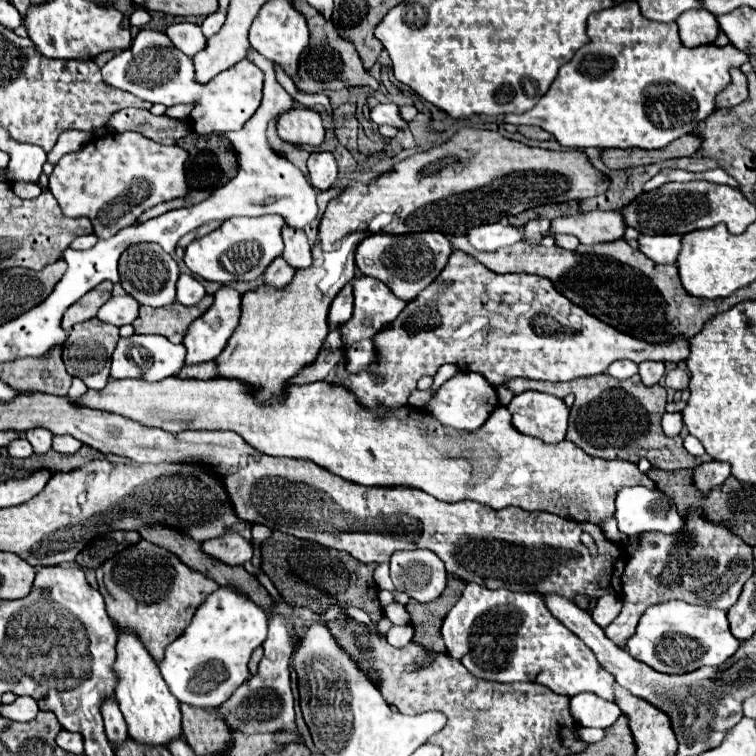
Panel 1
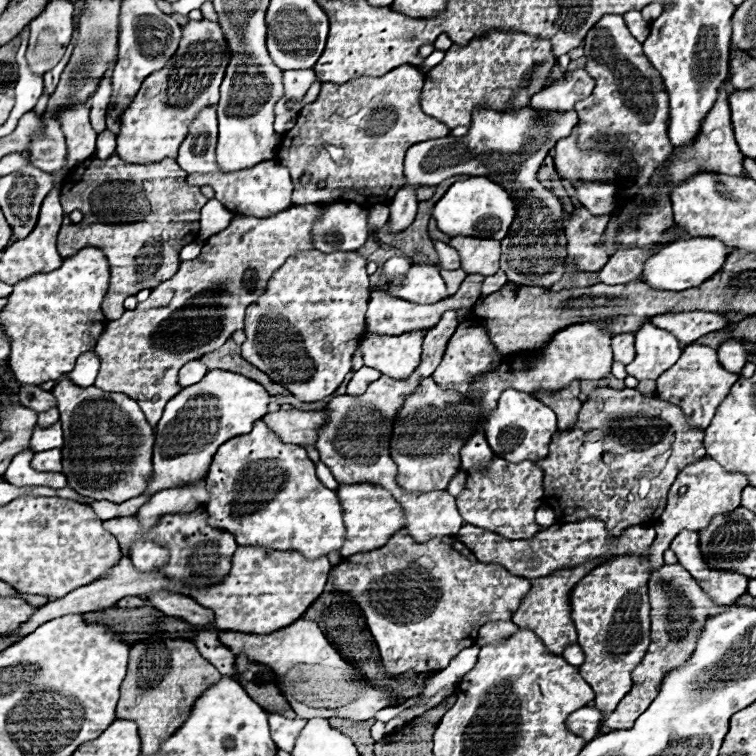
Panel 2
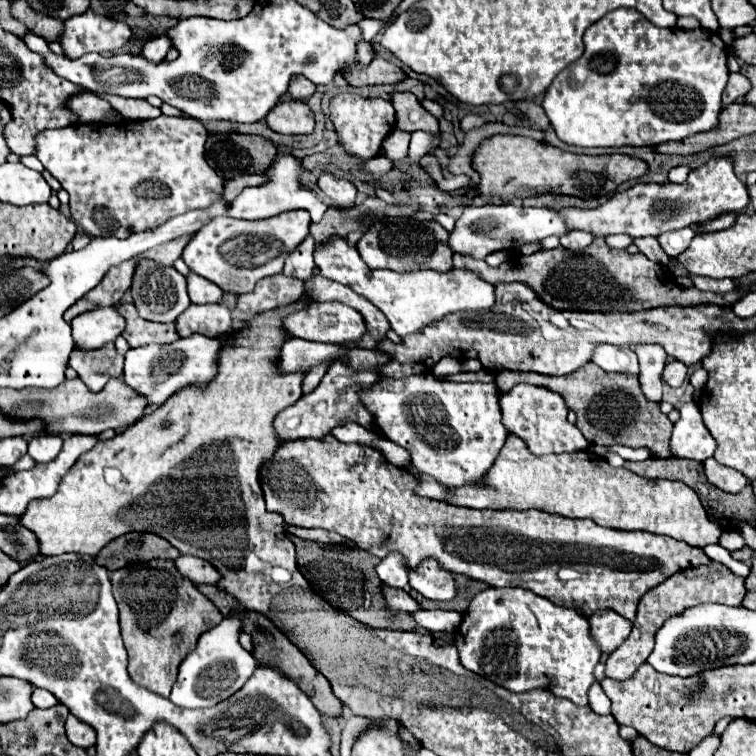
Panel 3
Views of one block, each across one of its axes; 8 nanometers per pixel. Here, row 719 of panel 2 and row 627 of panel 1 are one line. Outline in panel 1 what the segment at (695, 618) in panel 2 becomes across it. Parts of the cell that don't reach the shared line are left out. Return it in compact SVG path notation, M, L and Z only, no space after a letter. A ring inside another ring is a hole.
M699 508L688 509L686 530L680 534L680 538L646 532L640 538L640 550L630 552L630 560L624 570L624 608L620 616L606 628L606 636L616 646L624 648L632 634L636 634L638 620L646 608L664 600L684 600L688 604L728 610L738 600L744 582L754 574L752 548L726 528L708 524ZM680 538L692 540L684 542Z

